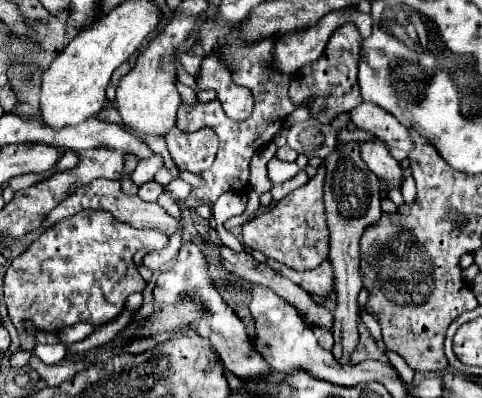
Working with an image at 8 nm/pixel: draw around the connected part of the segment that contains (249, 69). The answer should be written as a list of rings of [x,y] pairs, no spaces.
[[[267,37],[267,39],[255,41],[255,43],[229,41],[229,45],[223,45],[223,49],[219,49],[223,61],[227,63],[227,67],[229,67],[229,71],[233,75],[233,83],[245,85],[253,93],[255,107],[253,107],[253,113],[251,113],[249,119],[245,119],[245,121],[227,119],[217,101],[209,101],[209,103],[197,101],[195,105],[187,105],[187,103],[179,105],[177,127],[181,131],[193,133],[197,129],[211,127],[217,133],[219,141],[221,141],[221,149],[219,149],[219,153],[215,157],[215,163],[212,164],[209,171],[201,173],[205,183],[201,187],[193,189],[193,193],[201,201],[215,201],[223,193],[247,189],[249,187],[249,161],[251,161],[253,153],[261,145],[269,143],[281,131],[287,115],[297,109],[297,105],[287,95],[291,75],[275,71],[271,67],[271,63],[273,63],[273,45],[275,45],[275,37]]]

